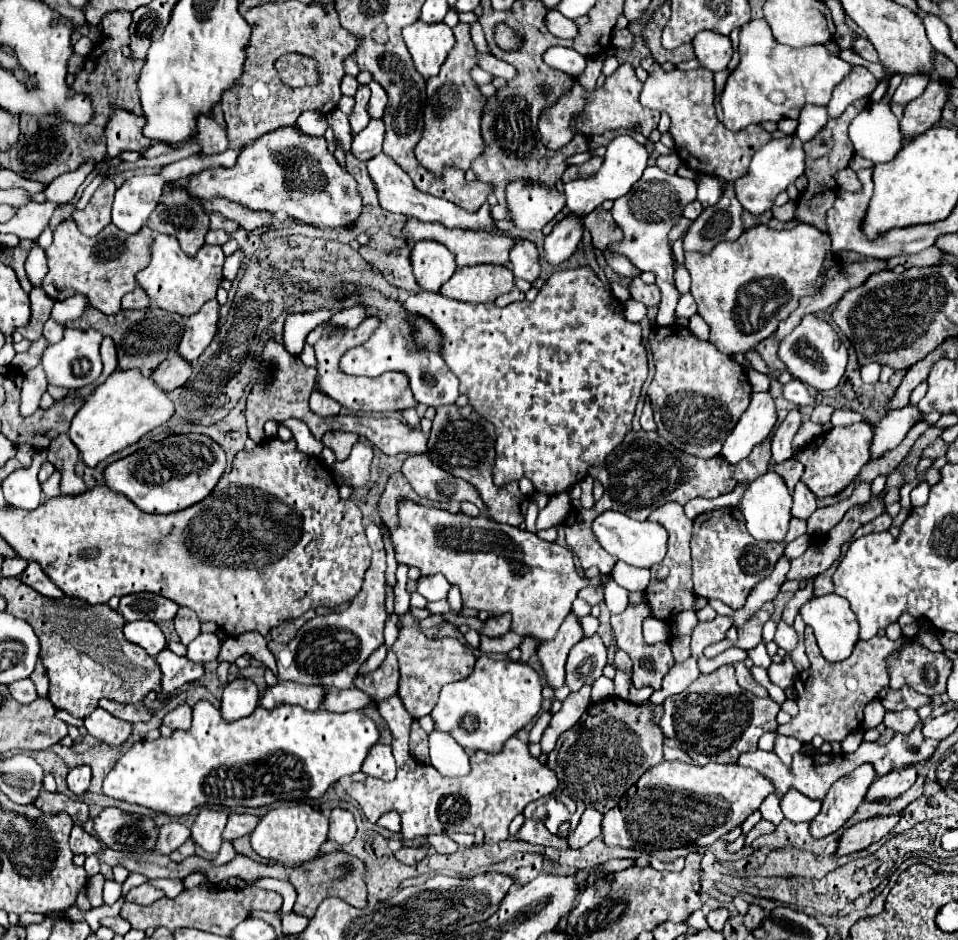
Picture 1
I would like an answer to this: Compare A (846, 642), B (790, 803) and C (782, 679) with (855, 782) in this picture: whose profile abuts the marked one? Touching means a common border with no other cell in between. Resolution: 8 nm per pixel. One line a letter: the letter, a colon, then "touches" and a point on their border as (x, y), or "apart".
A: apart
B: touches (818, 813)
C: apart

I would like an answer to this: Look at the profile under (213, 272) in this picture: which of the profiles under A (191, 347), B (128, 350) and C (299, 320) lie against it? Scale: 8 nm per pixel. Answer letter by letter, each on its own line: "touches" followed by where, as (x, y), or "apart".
A: touches (200, 307)
B: touches (169, 311)
C: apart

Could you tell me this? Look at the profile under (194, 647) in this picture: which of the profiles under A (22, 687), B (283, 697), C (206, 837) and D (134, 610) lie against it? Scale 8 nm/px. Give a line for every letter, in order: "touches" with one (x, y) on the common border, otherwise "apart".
A: apart
B: apart
C: apart
D: apart

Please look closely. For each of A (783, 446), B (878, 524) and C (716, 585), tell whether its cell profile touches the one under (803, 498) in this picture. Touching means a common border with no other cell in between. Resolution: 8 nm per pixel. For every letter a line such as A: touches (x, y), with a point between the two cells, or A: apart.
A: apart
B: apart
C: touches (799, 518)

